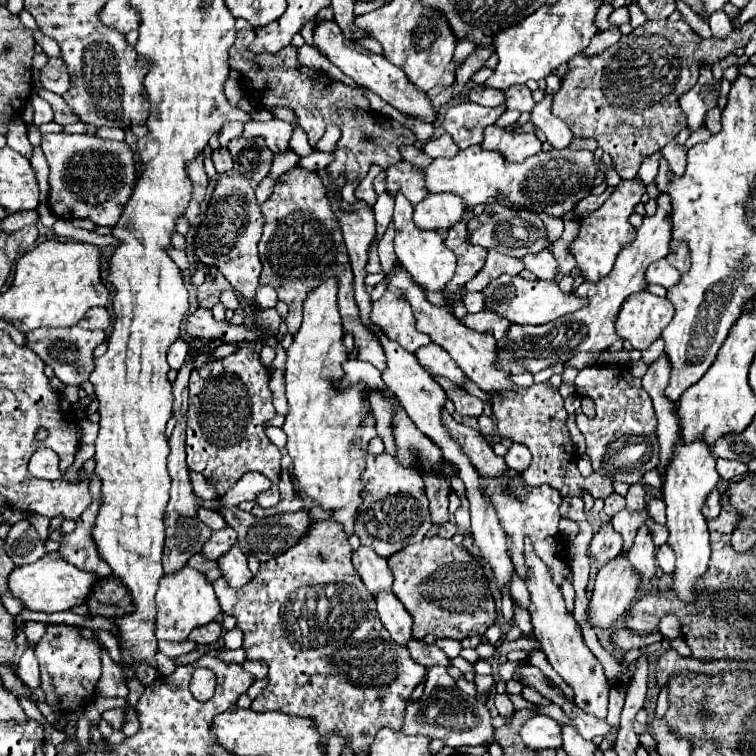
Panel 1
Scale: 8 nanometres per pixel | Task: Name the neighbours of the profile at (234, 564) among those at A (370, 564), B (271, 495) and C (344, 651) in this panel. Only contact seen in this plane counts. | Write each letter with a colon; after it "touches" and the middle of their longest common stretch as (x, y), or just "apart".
A: apart
B: apart
C: touches (237, 587)

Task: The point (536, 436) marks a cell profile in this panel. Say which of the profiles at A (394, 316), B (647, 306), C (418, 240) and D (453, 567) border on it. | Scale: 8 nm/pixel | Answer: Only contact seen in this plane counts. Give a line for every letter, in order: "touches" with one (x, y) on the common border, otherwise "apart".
A: touches (412, 311)
B: apart
C: touches (410, 275)
D: apart

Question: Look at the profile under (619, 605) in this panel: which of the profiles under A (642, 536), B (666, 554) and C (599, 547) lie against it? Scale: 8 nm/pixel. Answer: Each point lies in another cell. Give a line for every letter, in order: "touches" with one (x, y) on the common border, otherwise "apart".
A: touches (634, 568)
B: apart
C: touches (611, 559)

